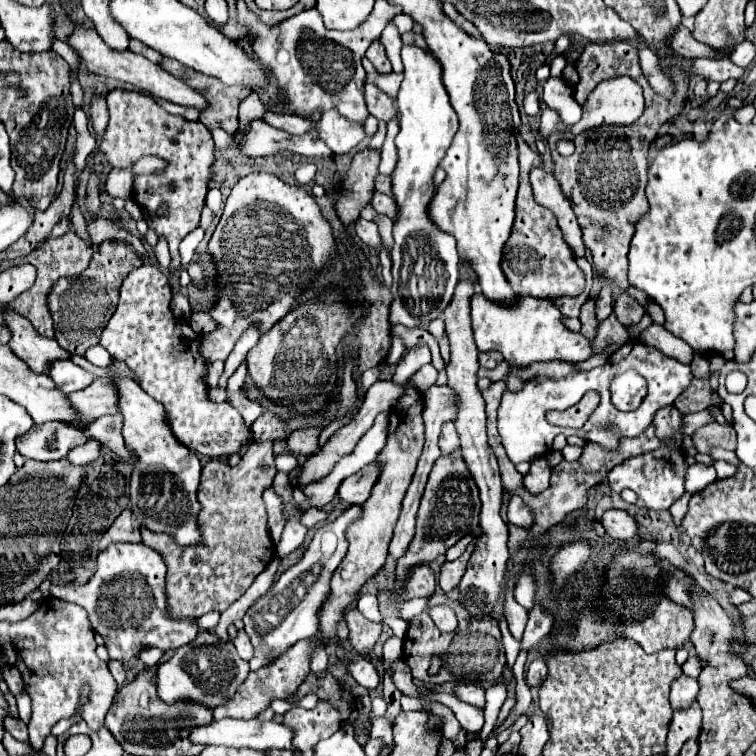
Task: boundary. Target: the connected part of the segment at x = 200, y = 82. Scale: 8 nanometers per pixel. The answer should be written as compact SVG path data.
M162 58L160 64L166 72L172 76L178 76L186 84L190 84L196 92L202 92L206 96L208 106L200 110L200 122L206 128L224 128L226 132L234 134L238 128L238 104L250 94L250 88L238 88L238 86L226 86L220 80L214 80L214 76L206 76L202 72L194 72L192 68L180 66L172 58Z

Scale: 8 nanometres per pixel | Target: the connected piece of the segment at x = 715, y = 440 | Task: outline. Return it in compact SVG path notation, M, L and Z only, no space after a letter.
M712 422L712 424L706 424L704 428L698 428L692 434L692 438L694 438L696 450L700 454L708 454L716 446L726 448L726 450L734 450L736 448L734 428L732 426L722 426L718 422Z

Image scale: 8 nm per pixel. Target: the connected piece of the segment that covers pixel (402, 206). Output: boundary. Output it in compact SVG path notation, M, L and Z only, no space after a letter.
M402 46L402 62L404 62L404 80L398 92L398 114L400 114L400 132L396 136L398 146L398 166L392 172L392 190L394 200L398 202L398 220L394 222L394 248L392 248L392 306L390 306L390 320L394 324L404 326L422 326L426 328L426 320L414 320L410 316L410 308L406 308L406 300L402 300L402 256L406 256L406 248L418 240L426 240L430 248L434 248L434 256L442 260L446 268L446 284L442 284L442 296L438 296L438 312L444 312L448 302L452 300L454 288L458 284L458 254L454 238L442 234L432 226L426 216L426 206L430 196L434 194L432 176L438 168L438 162L444 158L456 130L458 130L458 116L448 100L448 92L442 84L442 64L438 64L436 56L430 50L422 50L418 46Z

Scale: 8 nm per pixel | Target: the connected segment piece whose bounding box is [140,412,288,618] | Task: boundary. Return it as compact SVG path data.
M264 412L254 424L252 424L252 432L253 438L252 442L250 442L250 448L246 450L246 454L242 456L242 460L240 460L240 464L236 464L236 466L228 466L228 464L224 464L224 462L218 462L218 460L210 460L204 468L202 468L202 478L200 478L200 484L198 484L198 502L200 502L200 512L198 512L198 528L200 528L200 536L202 536L202 544L198 544L198 546L186 546L186 548L182 548L180 544L174 544L174 536L166 536L166 532L150 532L148 528L140 528L140 532L142 532L142 542L146 544L146 546L150 546L150 548L154 548L154 550L158 550L160 552L160 556L166 560L166 566L168 566L168 576L166 576L166 600L168 600L168 606L170 606L170 610L172 610L172 616L176 616L176 618L200 618L202 614L206 614L206 612L212 612L212 610L216 610L216 612L224 612L234 600L238 600L248 588L250 588L250 584L254 582L254 578L270 564L270 560L272 560L272 556L274 556L274 542L272 542L272 538L270 538L270 532L268 532L268 514L266 514L266 506L264 506L264 500L262 500L262 494L264 494L264 490L266 488L270 488L270 484L272 484L272 478L274 478L274 474L276 474L276 466L274 466L274 454L272 454L272 446L275 439L280 438L281 436L286 436L286 432L288 432L288 426L286 426L286 422L282 422L282 418L278 418L276 414L272 414L272 412Z

